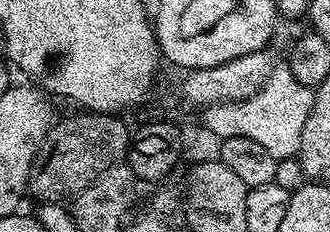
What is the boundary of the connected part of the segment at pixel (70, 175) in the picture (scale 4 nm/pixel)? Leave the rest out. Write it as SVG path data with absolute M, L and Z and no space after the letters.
M77 110L66 120L58 119L43 138L33 159L28 195L47 204L69 202L88 184L95 182L95 178L108 172L129 151L131 128L121 118L108 112Z

